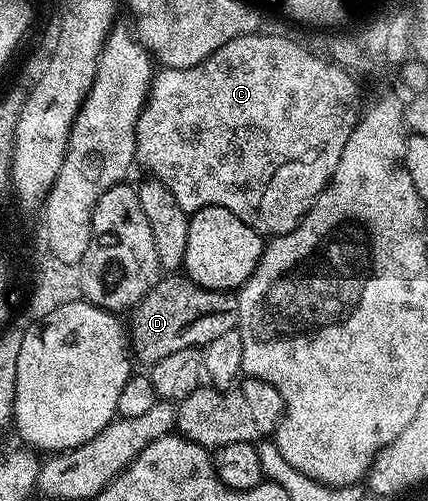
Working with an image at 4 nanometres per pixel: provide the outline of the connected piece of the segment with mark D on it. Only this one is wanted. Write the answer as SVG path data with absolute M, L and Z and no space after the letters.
M167 273L136 307L131 308L129 318L129 343L134 358L150 365L181 349L203 349L223 333L236 329L239 301L232 292L210 291L198 287L182 274Z

